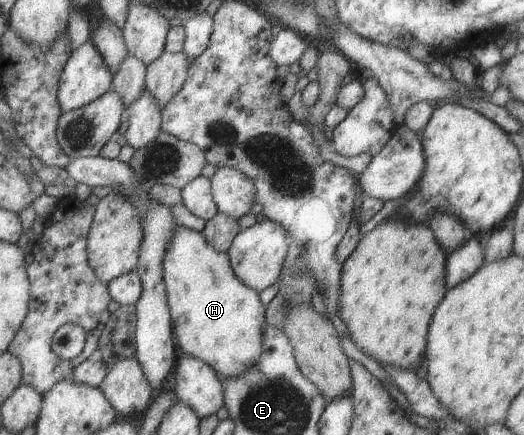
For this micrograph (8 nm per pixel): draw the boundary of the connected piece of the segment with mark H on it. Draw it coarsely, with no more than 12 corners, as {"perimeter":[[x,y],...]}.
{"perimeter":[[180,225],[164,253],[177,347],[222,379],[264,353],[265,305]]}

